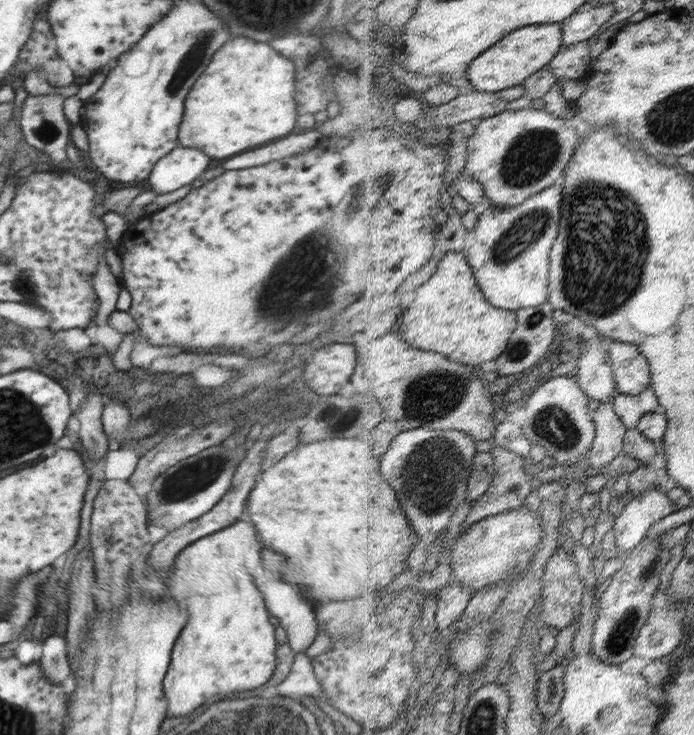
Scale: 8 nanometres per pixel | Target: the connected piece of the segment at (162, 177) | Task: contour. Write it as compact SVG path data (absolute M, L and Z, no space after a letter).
M177 146L154 164L148 180L153 191L168 194L192 184L208 166L210 158L204 152L197 148Z

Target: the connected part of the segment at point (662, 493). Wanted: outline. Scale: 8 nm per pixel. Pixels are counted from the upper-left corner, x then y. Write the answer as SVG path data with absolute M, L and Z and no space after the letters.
M662 488L646 490L627 504L621 515L616 518L612 528L615 531L616 551L608 557L624 558L645 542L648 530L654 522L674 514L678 505L670 498L669 491Z

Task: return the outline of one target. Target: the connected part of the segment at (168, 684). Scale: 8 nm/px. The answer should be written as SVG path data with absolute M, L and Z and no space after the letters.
M244 518L192 542L176 555L172 573L165 584L171 599L176 600L187 611L188 632L192 630L190 626L194 626L194 632L190 632L190 638L184 638L186 630L182 630L173 647L170 668L164 678L164 692L168 698L167 711L175 718L194 712L200 704L208 700L212 702L214 696L230 696L234 692L254 688L257 690L274 674L276 652L279 648L275 638L276 625L270 621L272 616L267 610L263 595L254 584L261 567L257 530Z

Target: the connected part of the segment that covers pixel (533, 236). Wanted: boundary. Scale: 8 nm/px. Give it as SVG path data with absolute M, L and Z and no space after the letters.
M557 182L545 191L531 196L517 207L491 204L480 216L475 228L475 240L468 249L482 289L493 305L519 311L550 301L552 250L562 226L564 186Z

